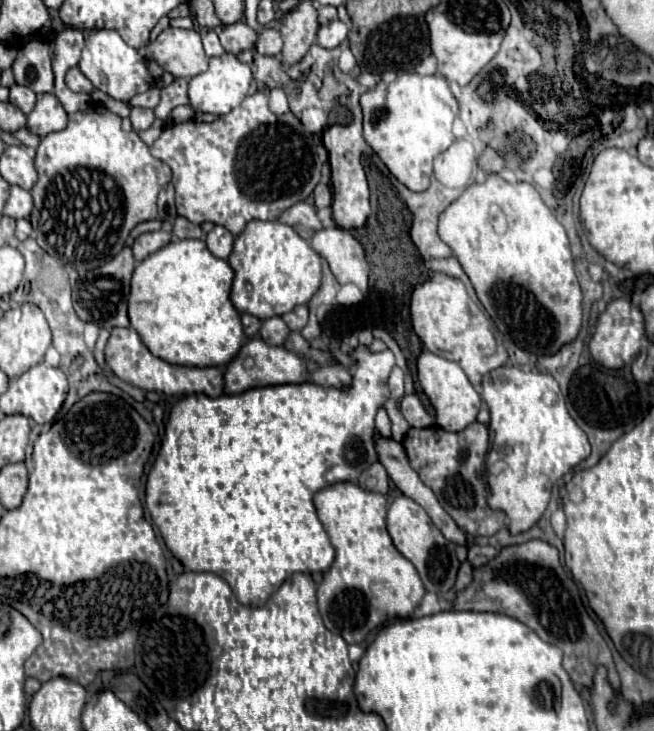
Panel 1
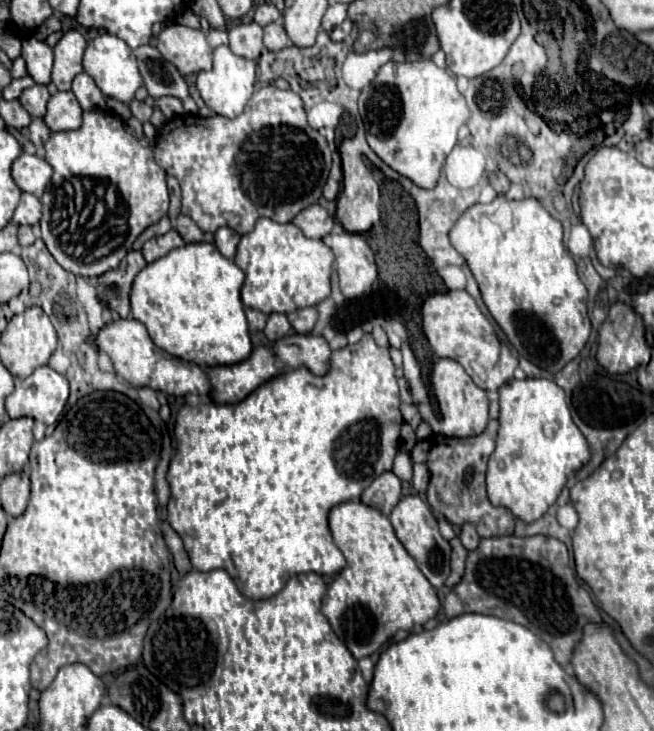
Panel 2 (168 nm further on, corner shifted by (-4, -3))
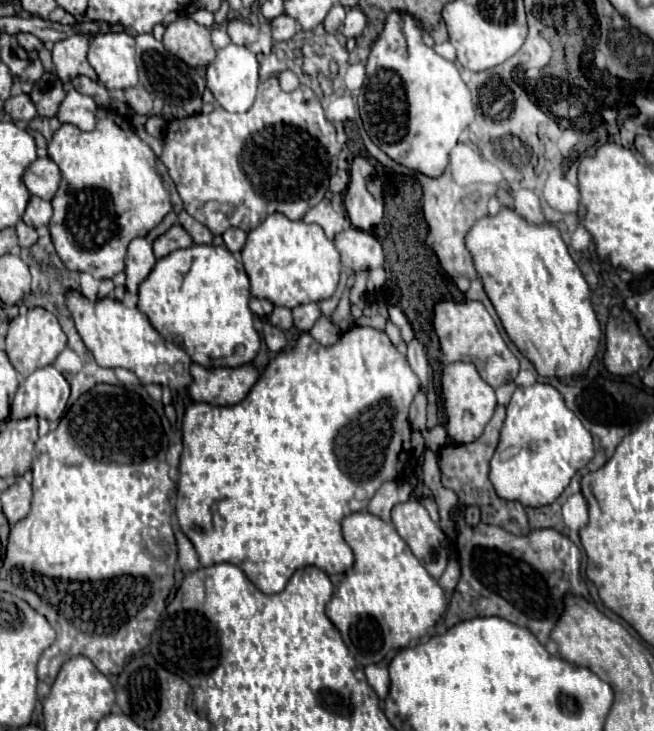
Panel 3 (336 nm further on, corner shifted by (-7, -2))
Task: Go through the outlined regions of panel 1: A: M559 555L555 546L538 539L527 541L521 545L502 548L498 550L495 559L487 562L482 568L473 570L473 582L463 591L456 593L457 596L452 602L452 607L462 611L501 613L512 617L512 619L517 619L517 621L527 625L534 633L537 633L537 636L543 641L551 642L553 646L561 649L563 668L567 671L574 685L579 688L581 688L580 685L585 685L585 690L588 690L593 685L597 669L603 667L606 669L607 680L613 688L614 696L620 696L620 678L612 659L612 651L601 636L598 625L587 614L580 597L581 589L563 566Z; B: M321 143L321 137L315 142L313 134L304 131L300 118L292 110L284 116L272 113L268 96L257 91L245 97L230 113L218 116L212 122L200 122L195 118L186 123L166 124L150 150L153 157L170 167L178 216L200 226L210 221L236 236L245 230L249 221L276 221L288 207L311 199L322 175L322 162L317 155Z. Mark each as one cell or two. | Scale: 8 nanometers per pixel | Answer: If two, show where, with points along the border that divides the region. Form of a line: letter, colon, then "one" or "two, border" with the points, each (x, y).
A: one
B: one

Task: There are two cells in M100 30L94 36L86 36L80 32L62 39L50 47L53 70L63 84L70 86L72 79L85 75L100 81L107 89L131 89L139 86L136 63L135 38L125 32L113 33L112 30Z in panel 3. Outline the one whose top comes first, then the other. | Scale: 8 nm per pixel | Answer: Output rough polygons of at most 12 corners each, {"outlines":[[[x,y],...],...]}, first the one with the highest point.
{"outlines":[[[100,30],[87,60],[107,89],[139,86],[135,38]],[[76,32],[50,47],[63,84],[97,80],[87,60],[89,36]]]}

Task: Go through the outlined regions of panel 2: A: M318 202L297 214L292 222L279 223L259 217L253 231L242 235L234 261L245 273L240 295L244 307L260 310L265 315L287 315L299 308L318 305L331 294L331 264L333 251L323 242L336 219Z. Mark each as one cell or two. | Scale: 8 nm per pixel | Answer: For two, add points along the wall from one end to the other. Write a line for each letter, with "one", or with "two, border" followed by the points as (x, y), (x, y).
A: two, border (291, 223), (296, 225), (308, 237), (321, 239)

